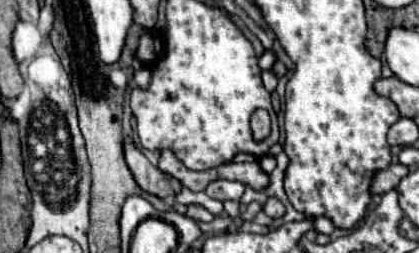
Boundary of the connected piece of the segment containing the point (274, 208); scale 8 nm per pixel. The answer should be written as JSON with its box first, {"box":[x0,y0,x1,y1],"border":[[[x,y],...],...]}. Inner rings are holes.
{"box":[263,197,285,219],"border":[[[269,197],[267,203],[265,203],[265,207],[263,207],[263,211],[265,211],[269,217],[277,219],[277,217],[283,217],[285,207],[283,207],[283,203],[281,203],[277,197]]]}

